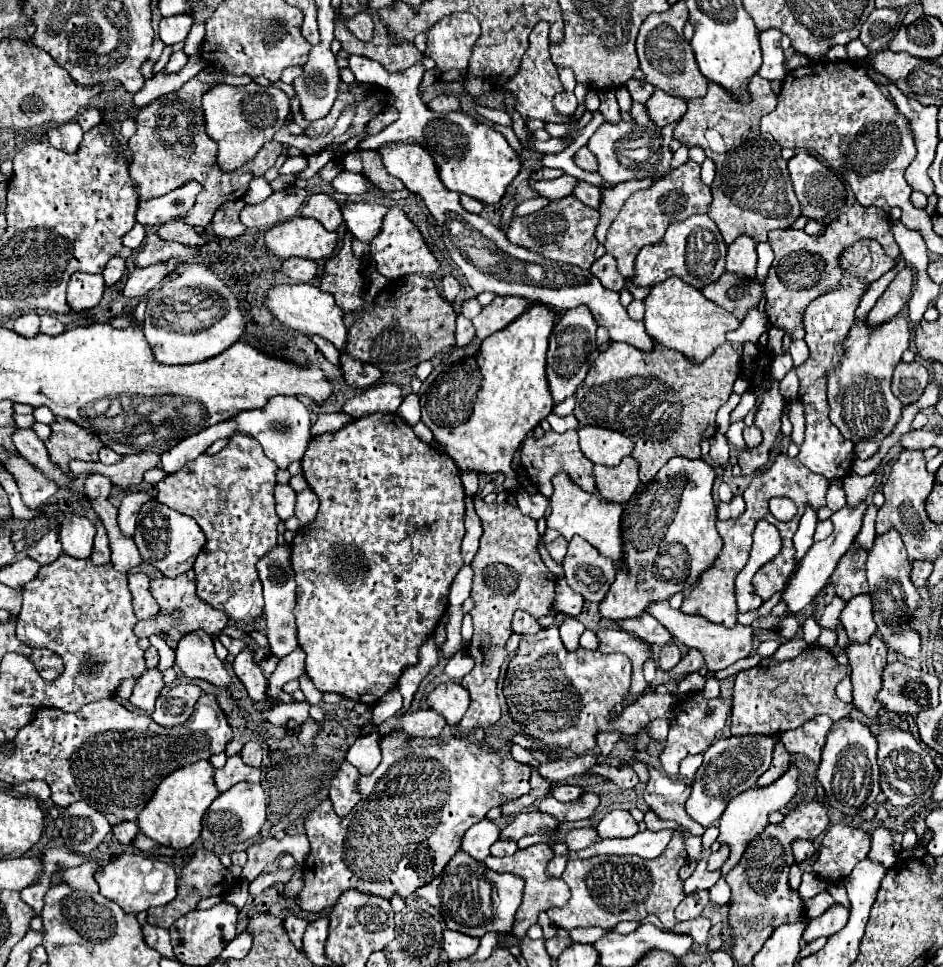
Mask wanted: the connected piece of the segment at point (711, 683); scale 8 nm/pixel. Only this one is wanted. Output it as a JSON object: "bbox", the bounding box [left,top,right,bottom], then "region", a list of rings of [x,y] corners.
{"bbox":[703,671,720,699],"region":[[[708,671],[707,681],[703,689],[703,696],[705,699],[718,698],[720,696],[720,683],[714,678],[714,672]]]}

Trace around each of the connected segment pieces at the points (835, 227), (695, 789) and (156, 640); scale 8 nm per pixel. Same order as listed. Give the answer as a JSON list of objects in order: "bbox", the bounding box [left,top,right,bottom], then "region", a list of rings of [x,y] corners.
[{"bbox":[764,204,900,340],"region":[[[854,204],[848,212],[840,214],[836,220],[826,224],[824,232],[816,236],[808,236],[804,230],[772,230],[768,234],[768,244],[772,246],[776,258],[770,266],[764,292],[766,292],[766,314],[772,326],[782,328],[786,334],[792,336],[792,340],[804,340],[804,326],[802,326],[802,312],[806,306],[840,286],[842,280],[842,266],[840,256],[848,246],[862,238],[870,238],[881,244],[884,251],[892,259],[897,259],[900,251],[896,246],[890,226],[888,226],[888,214],[878,206],[862,206]]]},{"bbox":[686,736,776,828],"region":[[[730,736],[716,740],[704,752],[704,762],[696,772],[696,778],[692,782],[692,792],[686,800],[686,814],[704,828],[714,826],[720,820],[730,798],[752,788],[756,780],[770,768],[774,742],[776,738],[760,738],[760,736],[740,736],[740,738]]]},{"bbox":[148,636,174,672],"region":[[[150,636],[148,640],[152,646],[158,646],[158,652],[160,652],[159,670],[164,672],[166,668],[170,668],[174,664],[174,652],[160,636]]]}]

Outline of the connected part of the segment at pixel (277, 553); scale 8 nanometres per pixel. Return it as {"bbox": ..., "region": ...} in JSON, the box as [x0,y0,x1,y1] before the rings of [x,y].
{"bbox":[258,546,298,658],"region":[[[278,546],[274,552],[264,556],[258,562],[260,580],[264,586],[264,616],[266,616],[266,638],[270,642],[272,654],[278,658],[284,658],[298,646],[296,638],[296,622],[294,622],[294,606],[296,606],[296,582],[294,582],[294,570],[290,566],[290,550],[284,546]]]}

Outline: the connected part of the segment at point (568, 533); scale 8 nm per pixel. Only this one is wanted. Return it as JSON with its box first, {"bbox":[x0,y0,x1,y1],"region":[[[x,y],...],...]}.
{"bbox":[548,474,624,568],"region":[[[558,474],[556,478],[552,478],[552,484],[554,484],[554,494],[550,498],[552,514],[548,516],[548,528],[558,530],[566,540],[570,540],[576,534],[586,538],[602,556],[610,558],[618,568],[622,568],[624,566],[624,542],[620,526],[622,506],[606,502],[596,494],[580,490],[576,484],[570,482],[566,474]]]}

